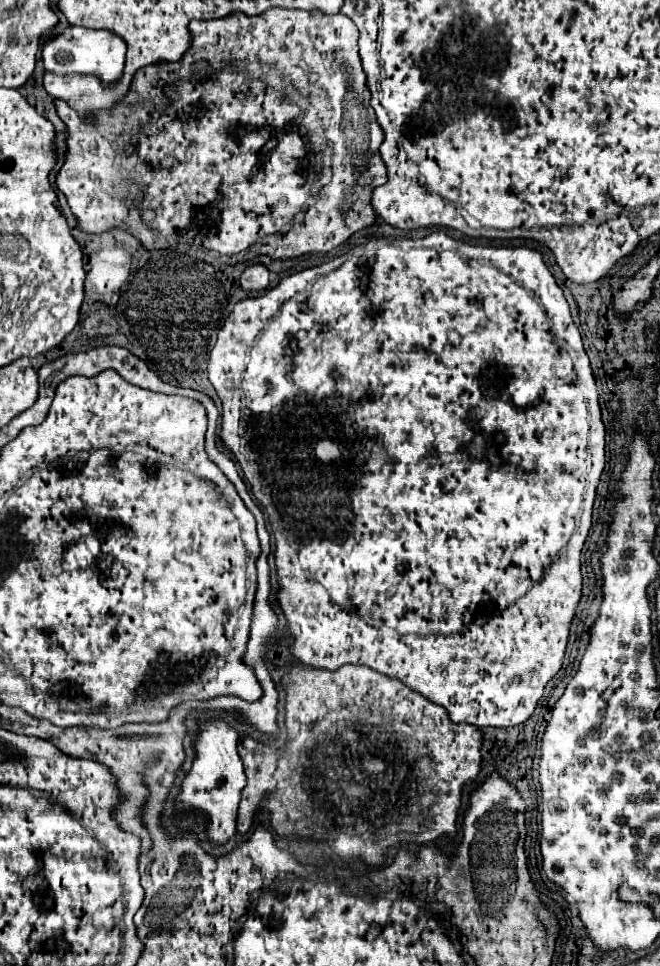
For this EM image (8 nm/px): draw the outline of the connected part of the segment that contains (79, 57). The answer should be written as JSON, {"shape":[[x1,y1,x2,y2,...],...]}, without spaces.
{"shape":[[70,27,62,35,50,39,42,47,42,63,46,71,56,75,94,75,104,87,116,85,122,79,126,63,126,41,106,29]]}

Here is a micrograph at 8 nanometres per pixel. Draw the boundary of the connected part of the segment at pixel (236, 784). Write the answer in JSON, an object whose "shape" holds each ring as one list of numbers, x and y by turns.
{"shape":[[210,721,208,725,202,725,202,731,196,739,196,761,192,763,192,769,182,783,182,791,178,793,178,801,174,805,176,811,198,809,206,813,210,817,208,835,216,843,224,843,236,833,240,791,246,785,244,767,236,747,238,747,238,733,224,721]]}

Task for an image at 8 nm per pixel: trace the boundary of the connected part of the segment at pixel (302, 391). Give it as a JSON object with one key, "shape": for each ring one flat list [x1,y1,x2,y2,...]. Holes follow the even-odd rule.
{"shape":[[430,233,422,239,372,239,364,245,358,245,350,249,348,253,316,265,308,267,304,271,298,271,294,275,284,277,276,287,262,291,258,297,246,297,236,303,234,311,218,331,218,339,214,349,210,351,208,359,208,377,214,385,220,401,222,401,222,433,220,437,230,447,230,451,240,461,240,467,252,487,254,499,262,505,262,509,268,515,270,527,276,537,276,571,280,581,278,601,280,607,288,619,288,633,292,635,292,653,306,665,314,665,320,669,334,671,346,663,352,665,366,665,374,671,380,671,388,677,400,679,404,685,414,689,416,693,424,695,428,701,442,705,450,719,454,723,470,723,476,727,510,727,524,723,536,709,546,683,560,671,568,635,570,635,570,623,574,619,576,607,582,599,582,571,580,571,580,555,584,541,588,537,590,525,592,525,592,505,594,505,594,493,600,481,600,475,605,467,605,436,606,429,602,423,602,411,598,405,598,389,592,375,590,359,584,351,582,337,578,327,572,321,568,303,564,299,562,289,556,285,554,277,550,275,546,263,542,261,542,255,536,249,530,247,480,247,480,245,468,245,462,241,456,241,444,233],[498,369,502,369,498,377]]}

